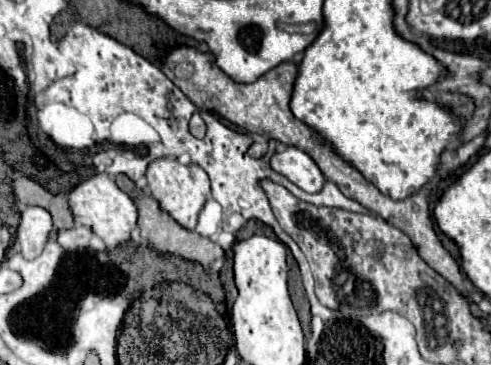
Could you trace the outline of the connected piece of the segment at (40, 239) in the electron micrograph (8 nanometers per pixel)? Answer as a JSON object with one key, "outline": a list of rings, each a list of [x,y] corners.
{"outline":[[[29,206],[21,212],[21,224],[17,228],[17,240],[21,242],[21,254],[25,258],[37,258],[45,248],[45,242],[55,232],[51,214],[45,208]]]}

